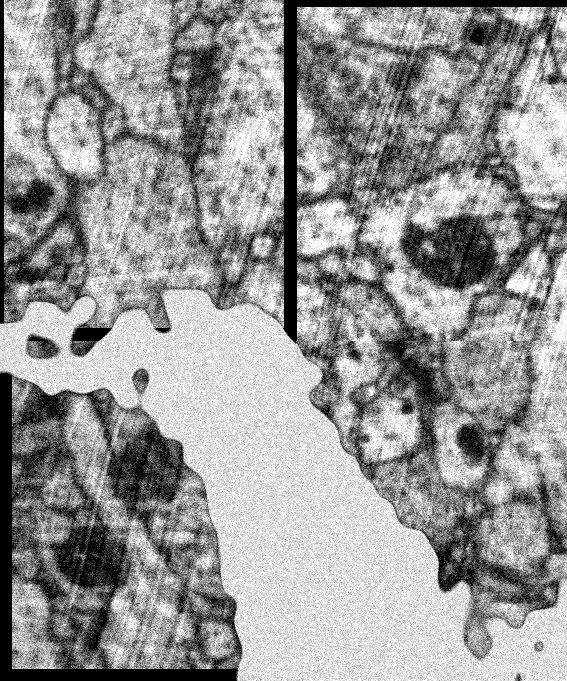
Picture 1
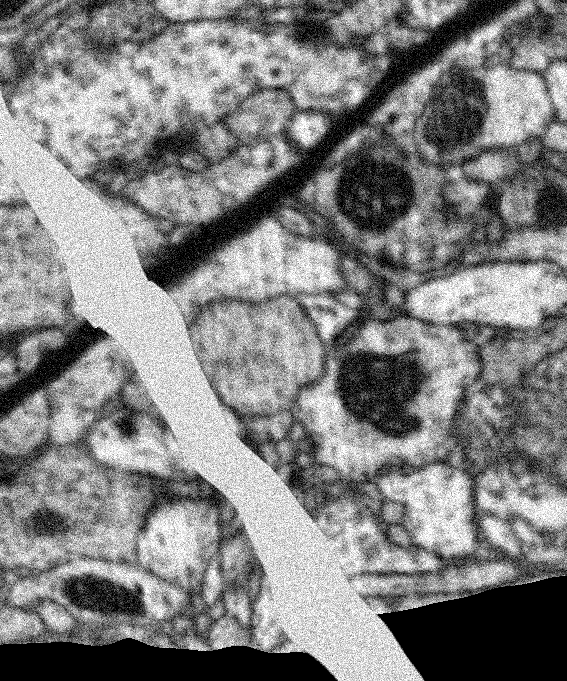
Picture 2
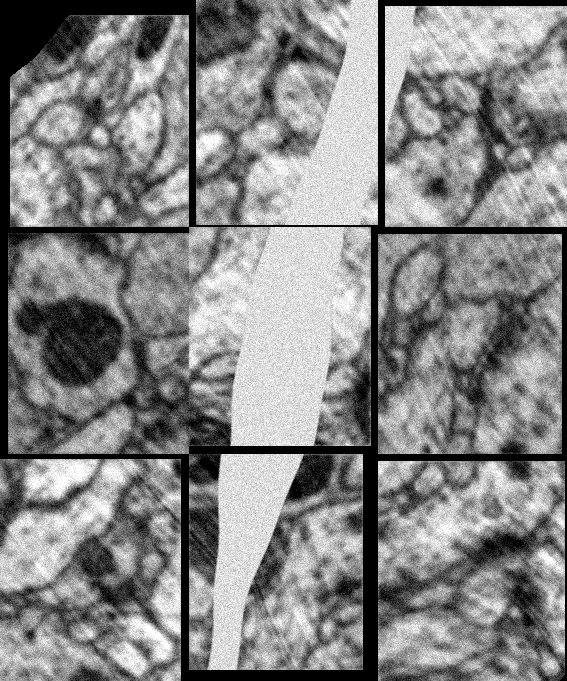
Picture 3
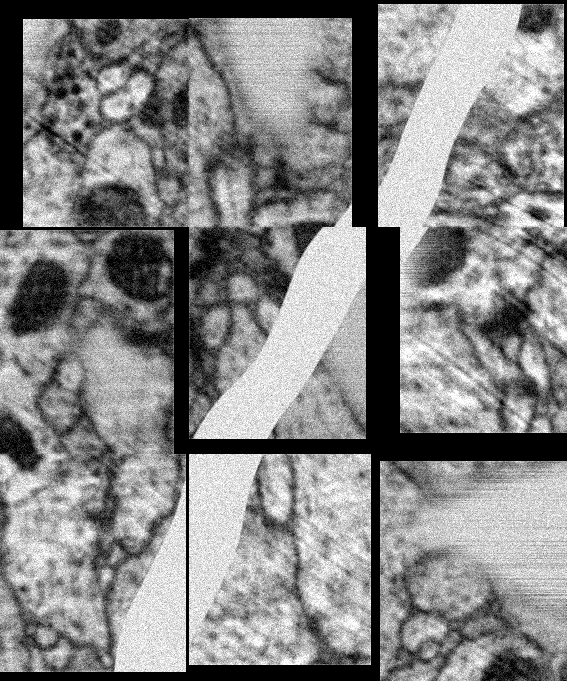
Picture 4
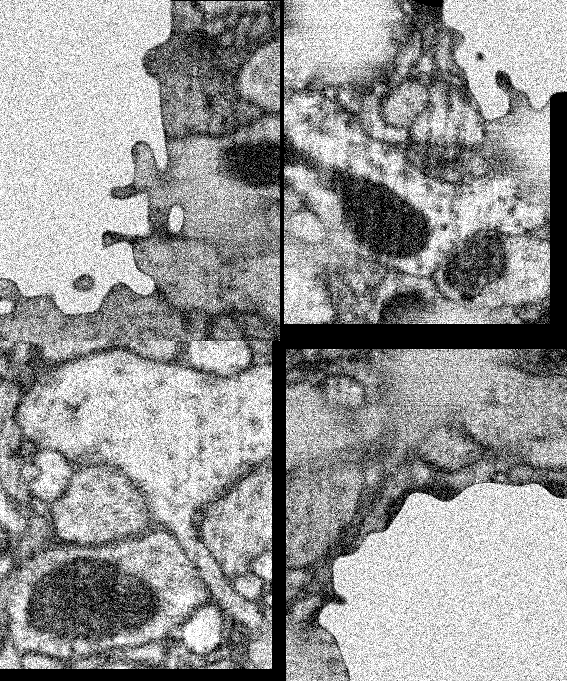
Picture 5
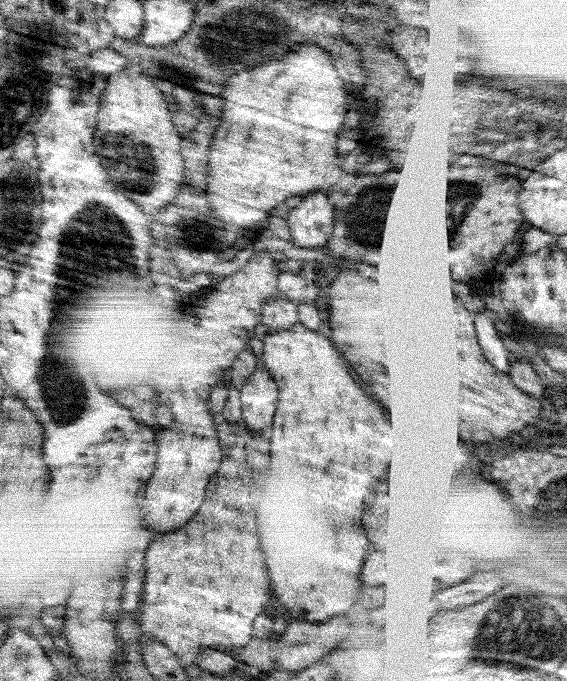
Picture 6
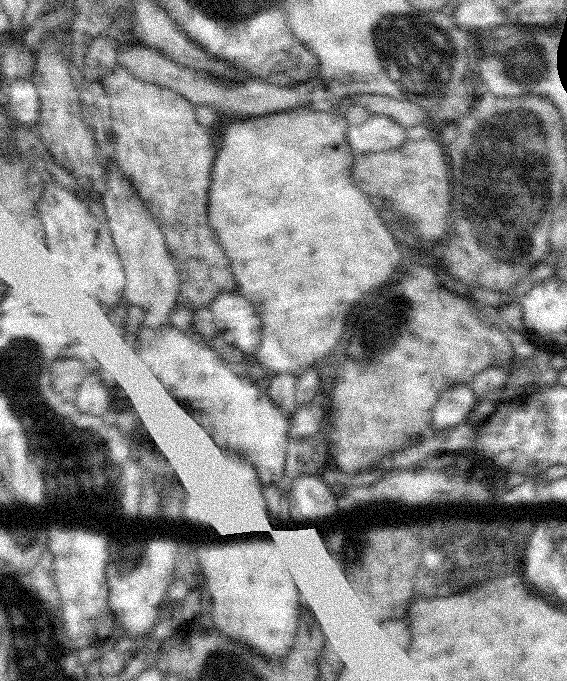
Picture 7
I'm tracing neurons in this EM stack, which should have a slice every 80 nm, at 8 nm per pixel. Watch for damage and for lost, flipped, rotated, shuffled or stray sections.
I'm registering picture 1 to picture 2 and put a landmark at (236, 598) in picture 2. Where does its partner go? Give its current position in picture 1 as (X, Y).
(339, 370)

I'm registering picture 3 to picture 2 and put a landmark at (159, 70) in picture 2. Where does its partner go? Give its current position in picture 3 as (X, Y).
(536, 441)

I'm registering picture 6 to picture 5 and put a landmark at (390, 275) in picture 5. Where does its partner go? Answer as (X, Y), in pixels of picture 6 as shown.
(153, 257)

